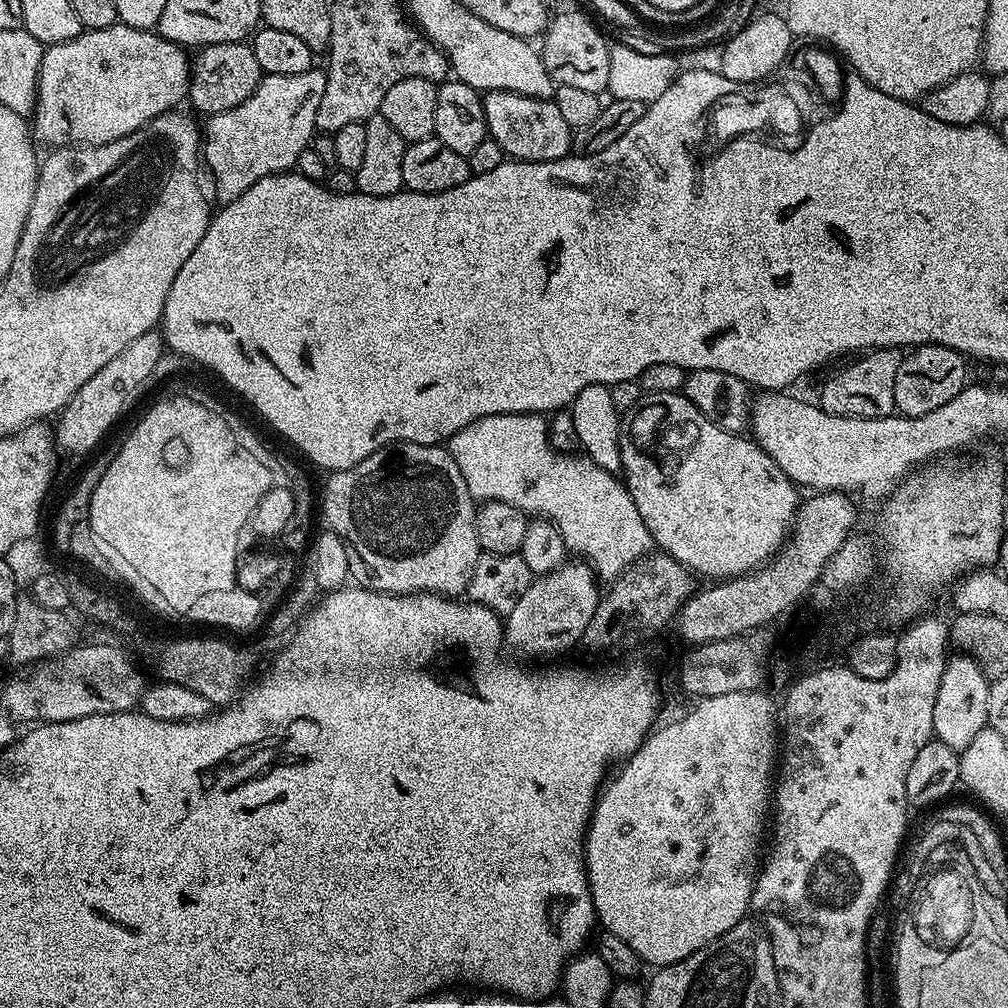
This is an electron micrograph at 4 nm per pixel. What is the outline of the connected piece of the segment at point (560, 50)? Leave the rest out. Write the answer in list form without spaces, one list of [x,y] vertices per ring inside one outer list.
[[[560,12],[557,16],[555,13],[542,36],[542,55],[546,70],[556,84],[579,86],[582,90],[600,94],[610,82],[610,44],[592,25],[593,17],[588,16],[580,12]]]

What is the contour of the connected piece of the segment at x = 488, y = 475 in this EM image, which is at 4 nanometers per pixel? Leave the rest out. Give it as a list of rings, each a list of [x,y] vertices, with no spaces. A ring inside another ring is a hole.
[[[530,412],[478,418],[478,422],[470,422],[470,426],[458,430],[458,434],[447,441],[446,447],[454,462],[458,462],[458,470],[462,470],[462,478],[473,500],[509,504],[520,512],[529,512],[529,517],[549,520],[559,528],[569,553],[577,552],[580,555],[577,557],[583,558],[601,581],[616,580],[627,568],[653,551],[650,530],[646,530],[646,522],[642,522],[642,514],[638,514],[638,506],[634,506],[623,479],[602,470],[602,466],[594,463],[587,454],[559,456],[548,441],[544,420],[543,415]]]

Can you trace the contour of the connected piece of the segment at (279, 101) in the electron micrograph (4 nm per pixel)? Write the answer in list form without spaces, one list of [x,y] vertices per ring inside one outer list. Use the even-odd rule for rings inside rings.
[[[313,66],[306,74],[264,74],[258,82],[252,97],[229,112],[209,115],[202,124],[202,160],[216,179],[216,196],[221,205],[246,194],[254,182],[279,172],[295,169],[298,154],[310,147],[313,136],[317,135],[316,115],[322,102],[322,90],[326,90],[327,75]]]

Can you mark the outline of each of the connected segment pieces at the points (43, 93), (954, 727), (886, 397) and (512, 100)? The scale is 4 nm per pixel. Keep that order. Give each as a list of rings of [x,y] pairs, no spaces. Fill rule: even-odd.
[[[119,22],[105,28],[89,28],[81,31],[80,36],[70,42],[47,45],[44,50],[44,57],[42,58],[42,66],[40,67],[38,86],[36,87],[36,111],[34,113],[35,139],[41,145],[43,145],[42,143],[52,144],[48,146],[95,146],[97,144],[105,144],[106,142],[114,142],[118,138],[122,138],[126,134],[146,126],[146,122],[158,118],[164,112],[179,109],[189,95],[189,84],[191,82],[190,56],[189,54],[187,56],[184,52],[187,51],[181,45],[169,40],[163,40],[155,31],[146,28],[131,28]]]
[[[952,654],[944,661],[942,682],[938,686],[938,694],[934,698],[934,726],[932,731],[935,739],[946,742],[955,752],[963,752],[970,742],[987,725],[986,694],[990,680],[985,676],[984,669],[973,656]]]
[[[874,348],[865,351],[853,364],[840,368],[820,388],[818,403],[826,414],[842,418],[878,418],[896,412],[894,402],[894,378],[898,378],[898,366],[902,366],[905,353],[899,348]]]
[[[491,90],[485,91],[482,99],[488,135],[501,147],[505,157],[513,160],[546,162],[561,160],[563,156],[572,152],[574,129],[566,126],[555,99]]]

